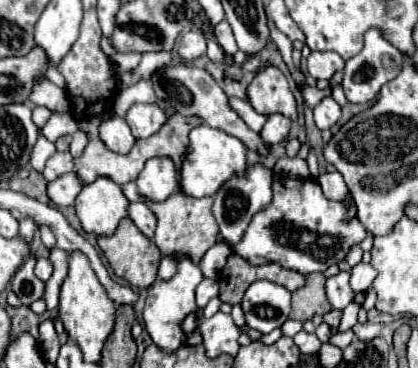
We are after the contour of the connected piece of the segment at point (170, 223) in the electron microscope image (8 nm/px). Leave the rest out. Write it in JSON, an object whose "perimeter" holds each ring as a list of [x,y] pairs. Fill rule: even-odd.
{"perimeter":[[[177,192],[163,202],[153,202],[145,198],[145,204],[157,216],[159,226],[155,232],[155,244],[161,252],[177,252],[187,256],[191,262],[199,264],[205,252],[219,240],[219,226],[211,214],[213,198],[187,198],[185,194]]]}

